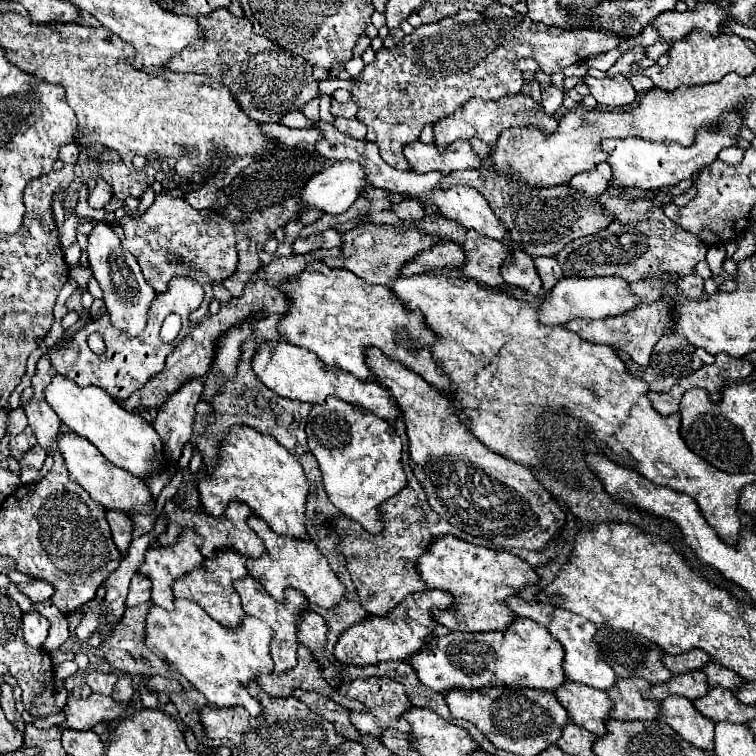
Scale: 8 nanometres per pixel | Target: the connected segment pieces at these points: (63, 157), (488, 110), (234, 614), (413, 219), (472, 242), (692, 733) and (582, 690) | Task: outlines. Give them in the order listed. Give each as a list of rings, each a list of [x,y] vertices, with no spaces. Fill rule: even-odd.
[[[72,142],[72,144],[64,144],[62,148],[60,148],[60,162],[64,162],[64,164],[76,164],[76,160],[78,160],[78,146]]]
[[[512,94],[512,96],[502,96],[498,100],[492,102],[480,102],[480,100],[472,100],[472,102],[464,102],[454,114],[450,114],[448,118],[442,118],[440,122],[434,124],[434,132],[436,132],[436,146],[444,148],[448,146],[448,142],[454,142],[458,138],[480,138],[484,142],[488,142],[490,146],[494,146],[494,142],[498,140],[500,132],[512,126],[540,126],[546,132],[556,130],[558,122],[554,116],[546,114],[542,110],[542,106],[532,100],[526,94]]]
[[[220,548],[214,558],[204,560],[202,568],[196,568],[196,570],[192,570],[192,574],[188,572],[188,574],[180,576],[178,580],[174,580],[172,592],[174,592],[174,596],[200,604],[220,624],[224,624],[228,628],[236,628],[240,618],[244,616],[244,610],[240,606],[240,596],[232,584],[234,584],[234,580],[248,576],[248,570],[244,564],[246,564],[246,558],[242,554],[238,554],[236,550],[230,550],[230,548]]]
[[[414,198],[402,200],[400,204],[392,204],[392,212],[400,218],[402,228],[416,228],[416,222],[424,216],[424,208]]]
[[[468,230],[464,254],[468,254],[468,266],[460,270],[464,276],[474,278],[476,282],[490,288],[506,284],[500,270],[510,262],[510,250],[502,242],[488,236],[480,236],[474,230]]]
[[[670,696],[660,702],[660,716],[674,728],[686,742],[700,750],[712,750],[714,746],[714,722],[700,716],[692,700],[684,696]]]
[[[566,680],[554,690],[556,700],[566,708],[570,720],[594,736],[606,734],[606,720],[610,718],[612,700],[606,692]]]

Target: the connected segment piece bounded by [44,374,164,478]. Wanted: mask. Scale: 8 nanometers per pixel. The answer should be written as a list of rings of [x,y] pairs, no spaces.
[[[56,374],[52,382],[44,388],[44,398],[60,416],[62,424],[90,440],[114,466],[140,478],[146,478],[148,474],[160,472],[164,468],[162,442],[152,426],[140,414],[124,410],[104,390],[96,386],[78,386],[76,382]]]

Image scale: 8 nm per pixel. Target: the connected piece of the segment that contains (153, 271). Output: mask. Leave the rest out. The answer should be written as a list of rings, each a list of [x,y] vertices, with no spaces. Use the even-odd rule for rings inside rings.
[[[156,194],[154,204],[140,218],[132,220],[130,216],[124,216],[120,220],[120,226],[124,230],[122,246],[134,254],[146,282],[158,294],[166,292],[168,282],[174,276],[190,276],[202,284],[204,300],[200,308],[190,314],[192,324],[198,324],[208,314],[208,304],[214,300],[212,284],[222,284],[236,272],[236,244],[242,238],[264,244],[270,234],[268,228],[256,222],[236,224],[222,218],[216,210],[194,210],[188,202],[184,202],[184,198],[174,198],[170,194]]]

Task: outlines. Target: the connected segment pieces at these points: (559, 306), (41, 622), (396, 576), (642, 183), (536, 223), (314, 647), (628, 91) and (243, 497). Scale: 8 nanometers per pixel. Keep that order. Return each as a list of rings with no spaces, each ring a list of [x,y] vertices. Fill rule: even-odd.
[[[594,276],[594,278],[562,278],[554,290],[548,294],[548,300],[540,306],[540,322],[544,324],[566,324],[568,320],[574,318],[590,318],[590,320],[602,320],[610,316],[620,316],[628,310],[632,310],[640,302],[640,296],[636,296],[630,288],[628,282],[622,276]]]
[[[36,610],[22,614],[22,630],[24,630],[24,640],[28,646],[42,648],[46,636],[48,636],[48,628],[50,628],[48,618],[40,616]]]
[[[406,486],[400,494],[388,498],[380,504],[384,530],[376,536],[362,530],[358,522],[352,522],[346,516],[334,520],[334,530],[338,534],[338,550],[344,554],[348,562],[348,572],[360,596],[360,604],[368,614],[382,616],[388,614],[398,602],[406,598],[406,594],[426,590],[420,574],[416,572],[416,558],[430,546],[432,536],[426,526],[424,510],[420,508],[416,494],[410,486]]]
[[[734,110],[732,114],[726,114],[722,120],[720,130],[706,130],[700,128],[696,132],[696,140],[692,146],[680,146],[676,142],[650,142],[644,138],[616,138],[616,140],[604,140],[604,150],[610,154],[608,164],[612,166],[612,182],[622,186],[638,186],[644,190],[656,190],[662,186],[674,186],[682,180],[692,178],[696,172],[708,168],[718,152],[728,146],[736,146],[740,138],[740,114]]]
[[[482,168],[482,170],[464,170],[456,174],[448,174],[442,178],[440,188],[448,190],[454,184],[464,184],[480,192],[496,216],[502,220],[506,230],[512,236],[512,242],[516,248],[524,250],[532,258],[538,256],[556,256],[568,242],[596,234],[598,230],[606,228],[610,224],[608,210],[602,210],[596,204],[596,196],[588,196],[582,190],[572,188],[568,182],[558,184],[558,186],[548,186],[548,188],[534,188],[530,192],[516,192],[510,184],[508,178],[498,174],[494,168]]]
[[[302,612],[302,616],[298,618],[298,642],[304,644],[312,656],[320,662],[324,660],[326,662],[326,656],[324,656],[324,638],[326,638],[326,622],[316,614],[316,612]]]
[[[616,74],[614,78],[592,78],[586,76],[584,84],[588,86],[590,94],[598,100],[598,104],[604,106],[628,106],[636,100],[636,90],[632,88],[630,80],[622,74]]]
[[[232,426],[220,444],[218,456],[216,468],[204,470],[198,482],[198,494],[204,510],[212,516],[222,516],[228,502],[246,502],[274,532],[306,538],[304,504],[308,496],[308,482],[300,462],[284,446],[280,446],[272,436],[260,434],[250,426]]]

